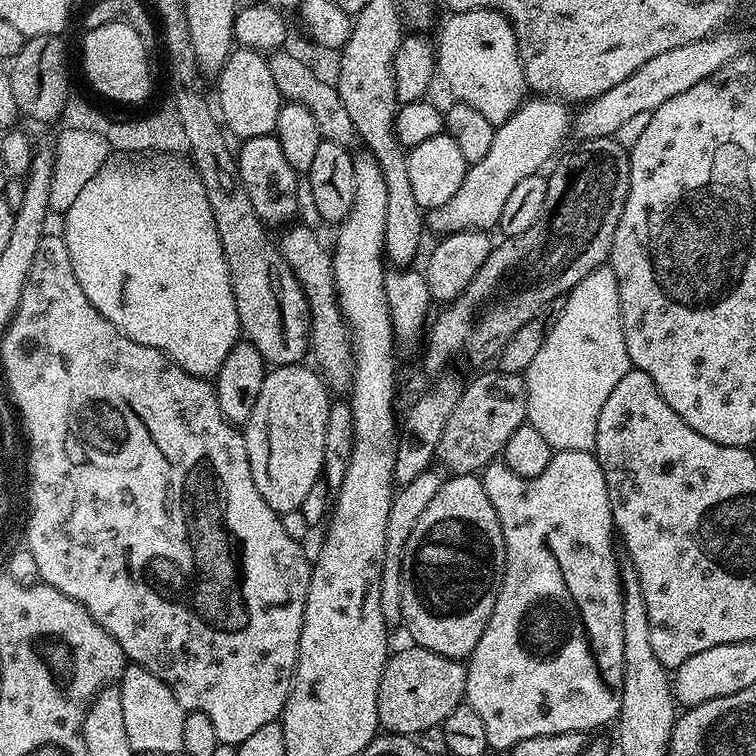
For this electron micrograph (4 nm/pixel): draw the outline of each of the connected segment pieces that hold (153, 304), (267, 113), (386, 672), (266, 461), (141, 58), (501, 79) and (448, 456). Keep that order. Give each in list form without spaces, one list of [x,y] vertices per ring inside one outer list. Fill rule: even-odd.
[[[148,154],[143,158],[118,159],[122,160],[108,160],[83,187],[82,194],[78,195],[68,212],[63,213],[62,235],[66,242],[66,250],[70,254],[70,262],[74,266],[74,278],[78,278],[78,286],[86,290],[86,298],[90,298],[92,305],[122,334],[126,334],[134,342],[142,342],[142,346],[154,346],[162,350],[171,360],[176,360],[178,366],[182,366],[182,370],[190,374],[205,378],[215,377],[222,362],[226,362],[226,354],[230,354],[237,340],[241,339],[242,329],[238,318],[238,306],[234,302],[234,290],[230,286],[228,260],[222,250],[214,214],[210,210],[210,198],[206,198],[206,186],[202,186],[202,178],[198,178],[195,168],[180,154]]]
[[[237,47],[228,56],[224,67],[220,69],[218,79],[220,79],[216,84],[217,90],[220,91],[218,112],[222,117],[223,127],[233,137],[240,136],[241,141],[246,141],[275,133],[282,97],[274,84],[268,61],[259,51]]]
[[[407,645],[389,657],[383,668],[382,680],[379,682],[378,716],[380,727],[391,735],[416,736],[434,726],[439,727],[454,709],[461,707],[465,701],[465,684],[467,667],[459,660],[434,654],[420,645]]]
[[[303,363],[299,364],[282,364],[265,371],[264,381],[262,382],[262,391],[258,393],[258,403],[254,405],[254,411],[251,412],[250,418],[242,426],[244,441],[246,442],[246,454],[250,458],[250,474],[254,474],[254,486],[258,486],[258,494],[266,498],[266,502],[277,514],[297,511],[305,501],[306,494],[313,489],[314,484],[322,480],[324,470],[324,451],[326,450],[326,418],[330,407],[329,389],[322,379],[321,373],[315,367],[304,368]]]
[[[106,22],[106,26],[89,28],[83,33],[84,36],[84,72],[92,83],[96,92],[101,92],[110,100],[117,100],[120,104],[140,104],[152,92],[152,68],[148,65],[149,45],[129,24],[118,22]]]
[[[489,8],[455,12],[449,17],[436,38],[439,77],[444,78],[457,101],[474,106],[494,126],[504,124],[526,96],[524,67],[512,24],[502,13]]]
[[[484,372],[481,376],[470,379],[464,385],[464,393],[454,406],[454,414],[450,414],[450,422],[446,422],[446,430],[442,430],[442,438],[436,447],[436,460],[444,463],[449,473],[476,474],[488,467],[503,453],[506,442],[510,442],[510,434],[518,430],[518,426],[526,423],[528,418],[528,395],[523,375],[515,372]]]

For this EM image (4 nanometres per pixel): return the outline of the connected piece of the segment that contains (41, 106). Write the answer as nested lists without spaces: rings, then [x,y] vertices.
[[[29,36],[24,41],[22,50],[10,62],[10,90],[13,105],[21,108],[32,120],[59,121],[63,114],[64,104],[70,93],[68,87],[68,48],[60,36]]]

